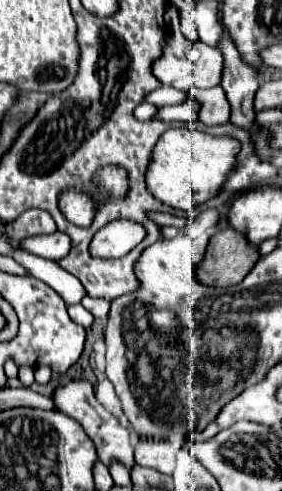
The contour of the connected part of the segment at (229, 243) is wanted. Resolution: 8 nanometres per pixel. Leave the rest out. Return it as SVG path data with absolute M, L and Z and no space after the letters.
M223 229L211 237L205 249L205 255L197 267L197 277L203 285L209 285L209 287L237 285L239 281L243 281L243 277L253 269L255 261L259 259L259 253L255 251L257 249L253 245L247 245L247 239L241 233L235 233L233 229Z

